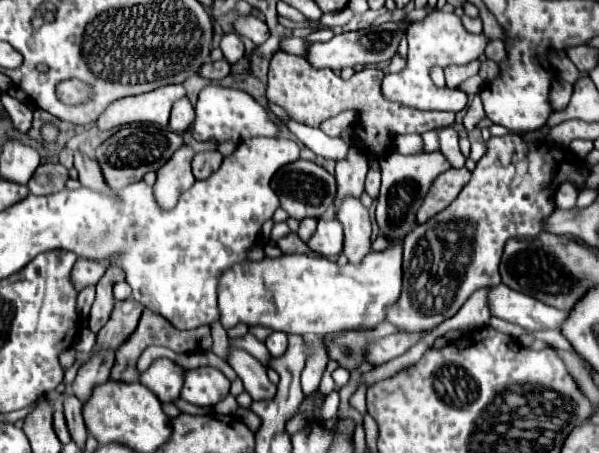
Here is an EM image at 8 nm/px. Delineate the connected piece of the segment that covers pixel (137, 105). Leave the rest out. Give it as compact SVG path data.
M170 84L154 92L116 100L100 114L98 128L110 130L114 126L130 124L130 122L156 122L166 126L174 102L184 96L186 96L184 84Z

